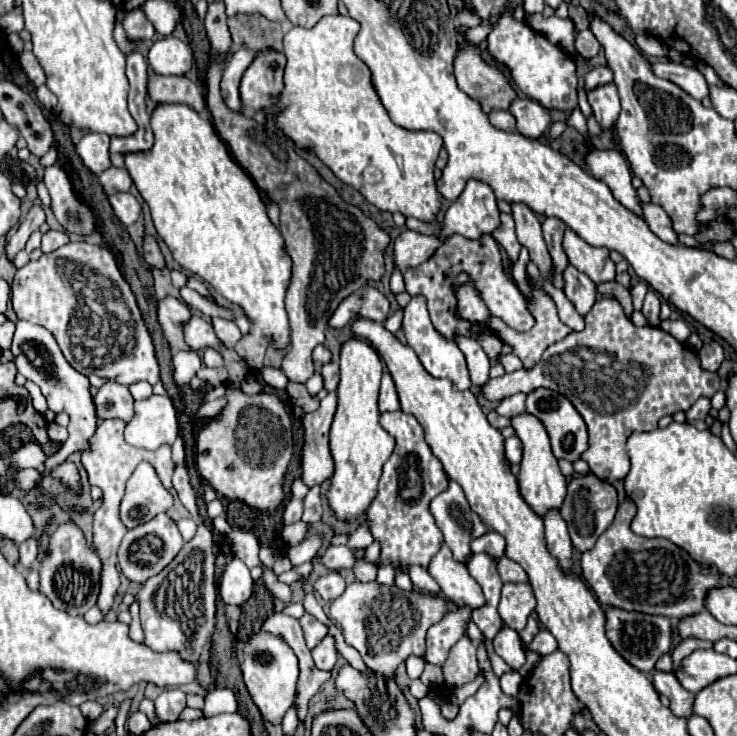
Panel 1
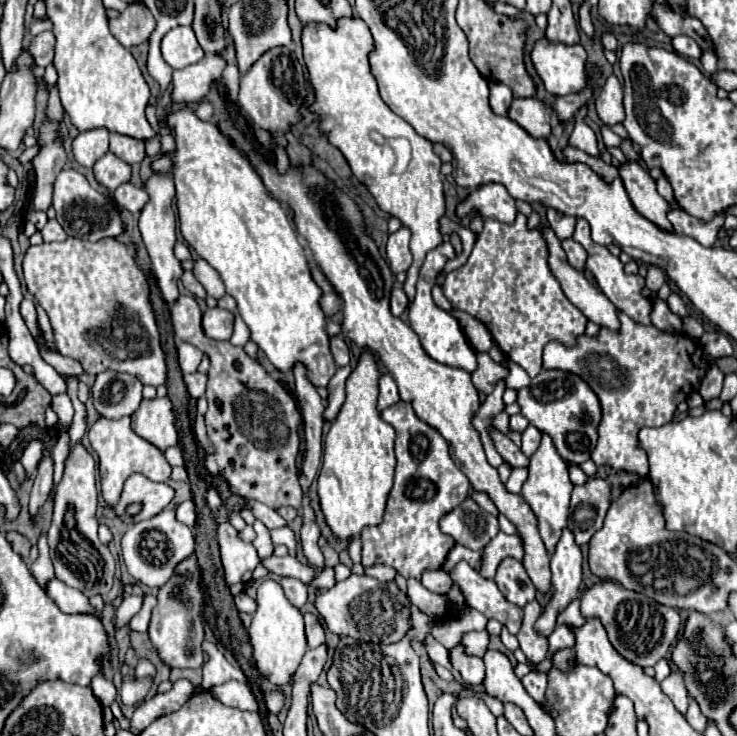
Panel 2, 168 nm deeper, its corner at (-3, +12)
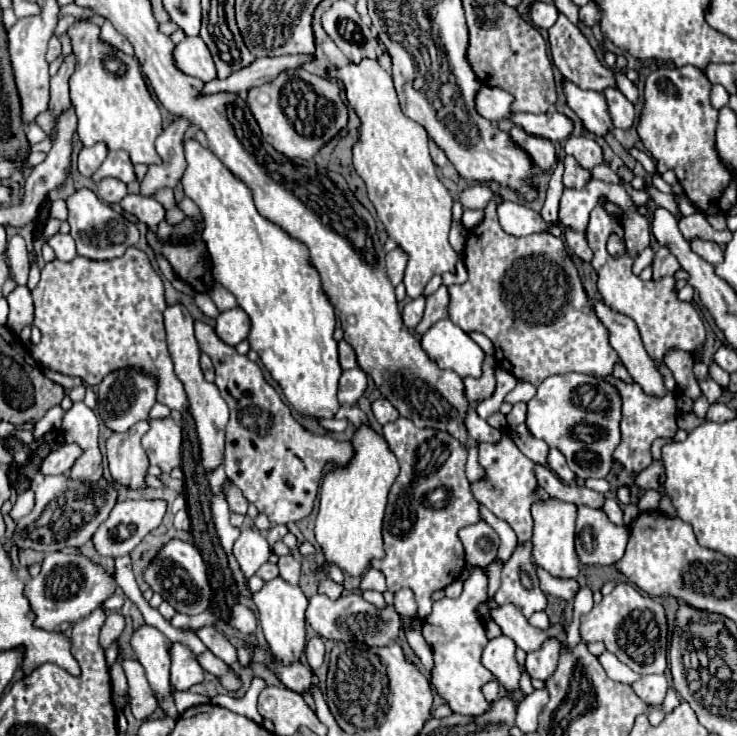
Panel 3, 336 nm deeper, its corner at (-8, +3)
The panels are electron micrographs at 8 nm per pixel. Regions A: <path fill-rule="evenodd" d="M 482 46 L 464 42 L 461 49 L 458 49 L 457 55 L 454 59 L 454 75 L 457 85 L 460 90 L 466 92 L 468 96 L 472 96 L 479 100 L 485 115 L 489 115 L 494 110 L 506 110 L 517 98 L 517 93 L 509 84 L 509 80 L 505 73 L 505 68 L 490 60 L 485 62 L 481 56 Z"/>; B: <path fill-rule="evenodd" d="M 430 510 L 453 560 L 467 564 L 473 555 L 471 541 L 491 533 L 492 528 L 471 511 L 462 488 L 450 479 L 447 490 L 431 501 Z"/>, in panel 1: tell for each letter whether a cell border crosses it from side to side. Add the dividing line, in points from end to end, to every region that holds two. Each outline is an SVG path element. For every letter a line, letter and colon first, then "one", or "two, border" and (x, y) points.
A: one
B: one

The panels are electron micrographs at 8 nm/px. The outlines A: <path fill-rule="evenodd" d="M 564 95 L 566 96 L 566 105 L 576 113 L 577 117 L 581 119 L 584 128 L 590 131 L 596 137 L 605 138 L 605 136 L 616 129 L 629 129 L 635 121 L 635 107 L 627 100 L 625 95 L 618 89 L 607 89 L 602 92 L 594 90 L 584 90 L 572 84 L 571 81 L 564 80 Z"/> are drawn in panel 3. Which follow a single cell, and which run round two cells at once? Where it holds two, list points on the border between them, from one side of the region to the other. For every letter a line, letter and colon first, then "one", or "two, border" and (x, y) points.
A: two, border (604, 93), (608, 113), (614, 127)

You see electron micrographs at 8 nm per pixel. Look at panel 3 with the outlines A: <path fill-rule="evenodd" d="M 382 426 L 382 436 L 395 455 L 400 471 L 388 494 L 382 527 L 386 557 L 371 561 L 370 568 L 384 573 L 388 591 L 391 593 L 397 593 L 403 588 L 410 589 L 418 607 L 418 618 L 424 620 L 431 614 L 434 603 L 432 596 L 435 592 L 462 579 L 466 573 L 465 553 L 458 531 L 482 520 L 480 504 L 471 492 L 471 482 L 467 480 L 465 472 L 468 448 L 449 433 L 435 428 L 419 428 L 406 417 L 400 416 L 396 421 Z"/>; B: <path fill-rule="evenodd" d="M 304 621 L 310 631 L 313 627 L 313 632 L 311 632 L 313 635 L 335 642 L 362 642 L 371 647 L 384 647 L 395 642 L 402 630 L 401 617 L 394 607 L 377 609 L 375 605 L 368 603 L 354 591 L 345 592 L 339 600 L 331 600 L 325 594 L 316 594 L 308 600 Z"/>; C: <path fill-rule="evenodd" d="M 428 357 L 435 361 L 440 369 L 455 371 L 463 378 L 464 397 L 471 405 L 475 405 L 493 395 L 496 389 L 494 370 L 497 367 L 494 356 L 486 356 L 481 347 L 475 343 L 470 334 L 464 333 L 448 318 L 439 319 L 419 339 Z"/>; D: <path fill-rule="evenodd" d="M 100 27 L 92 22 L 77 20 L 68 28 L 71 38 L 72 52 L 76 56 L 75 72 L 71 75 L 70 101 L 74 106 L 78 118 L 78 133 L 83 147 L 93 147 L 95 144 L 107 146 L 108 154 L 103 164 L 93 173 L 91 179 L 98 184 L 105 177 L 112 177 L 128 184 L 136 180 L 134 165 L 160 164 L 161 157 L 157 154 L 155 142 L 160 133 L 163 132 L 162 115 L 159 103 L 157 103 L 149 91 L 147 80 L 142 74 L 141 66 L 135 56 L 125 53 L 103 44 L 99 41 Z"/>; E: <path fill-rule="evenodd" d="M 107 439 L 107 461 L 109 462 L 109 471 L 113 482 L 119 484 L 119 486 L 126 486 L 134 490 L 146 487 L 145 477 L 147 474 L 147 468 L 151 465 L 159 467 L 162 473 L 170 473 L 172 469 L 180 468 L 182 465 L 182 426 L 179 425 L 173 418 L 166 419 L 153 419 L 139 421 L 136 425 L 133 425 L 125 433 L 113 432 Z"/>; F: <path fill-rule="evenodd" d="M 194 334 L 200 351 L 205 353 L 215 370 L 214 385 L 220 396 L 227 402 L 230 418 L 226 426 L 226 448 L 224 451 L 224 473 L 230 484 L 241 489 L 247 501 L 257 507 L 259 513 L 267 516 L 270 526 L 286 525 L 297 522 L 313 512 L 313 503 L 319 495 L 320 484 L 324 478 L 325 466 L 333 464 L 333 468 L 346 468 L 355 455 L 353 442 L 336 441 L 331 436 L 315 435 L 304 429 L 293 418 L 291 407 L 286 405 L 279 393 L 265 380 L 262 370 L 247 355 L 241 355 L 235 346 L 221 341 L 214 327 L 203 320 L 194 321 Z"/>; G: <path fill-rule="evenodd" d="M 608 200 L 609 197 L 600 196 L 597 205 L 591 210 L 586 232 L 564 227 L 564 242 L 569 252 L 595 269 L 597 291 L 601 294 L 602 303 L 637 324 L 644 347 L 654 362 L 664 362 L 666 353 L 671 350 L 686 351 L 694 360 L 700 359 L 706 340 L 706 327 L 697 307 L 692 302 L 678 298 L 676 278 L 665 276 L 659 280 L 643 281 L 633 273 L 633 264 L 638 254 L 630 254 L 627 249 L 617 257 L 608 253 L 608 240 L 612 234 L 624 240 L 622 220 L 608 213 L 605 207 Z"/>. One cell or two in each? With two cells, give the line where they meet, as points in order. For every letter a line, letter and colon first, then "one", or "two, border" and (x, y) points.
A: one
B: one
C: two, border (486, 356), (481, 369), (482, 373), (479, 376), (465, 376), (463, 378)
D: two, border (108, 152), (122, 149), (133, 165)
E: two, border (150, 420), (149, 428), (141, 438), (141, 445), (150, 463)
F: one
G: two, border (586, 232), (586, 238), (592, 251), (589, 263)

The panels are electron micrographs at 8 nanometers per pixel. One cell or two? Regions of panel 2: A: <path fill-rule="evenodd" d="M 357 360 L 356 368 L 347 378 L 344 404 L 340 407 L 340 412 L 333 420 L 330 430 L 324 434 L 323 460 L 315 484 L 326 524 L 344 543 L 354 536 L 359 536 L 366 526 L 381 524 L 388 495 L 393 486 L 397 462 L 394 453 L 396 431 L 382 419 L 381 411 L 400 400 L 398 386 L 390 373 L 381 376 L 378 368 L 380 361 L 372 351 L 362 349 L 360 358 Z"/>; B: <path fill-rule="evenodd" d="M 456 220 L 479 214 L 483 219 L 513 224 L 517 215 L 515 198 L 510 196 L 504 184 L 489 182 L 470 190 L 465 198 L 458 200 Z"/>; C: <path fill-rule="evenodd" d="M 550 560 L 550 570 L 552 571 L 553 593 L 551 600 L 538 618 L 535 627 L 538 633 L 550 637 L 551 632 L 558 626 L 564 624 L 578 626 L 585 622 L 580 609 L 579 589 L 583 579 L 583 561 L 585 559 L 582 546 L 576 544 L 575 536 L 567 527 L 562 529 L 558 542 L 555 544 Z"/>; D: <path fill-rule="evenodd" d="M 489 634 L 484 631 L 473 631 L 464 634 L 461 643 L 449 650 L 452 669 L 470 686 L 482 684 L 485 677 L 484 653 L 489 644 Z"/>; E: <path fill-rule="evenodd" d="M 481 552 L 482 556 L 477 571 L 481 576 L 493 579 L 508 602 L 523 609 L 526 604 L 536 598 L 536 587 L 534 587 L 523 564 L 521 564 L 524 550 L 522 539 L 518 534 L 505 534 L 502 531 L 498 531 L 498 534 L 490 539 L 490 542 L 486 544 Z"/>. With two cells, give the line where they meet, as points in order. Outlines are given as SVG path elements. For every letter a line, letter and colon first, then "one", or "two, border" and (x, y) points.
A: two, border (381, 376), (378, 381), (378, 395), (376, 398), (376, 406), (380, 411)
B: one
C: two, border (579, 598), (574, 599), (557, 615), (555, 619), (556, 627)
D: two, border (460, 643), (467, 653), (482, 657)
E: two, border (520, 561), (514, 557), (506, 557), (497, 566), (493, 578)

